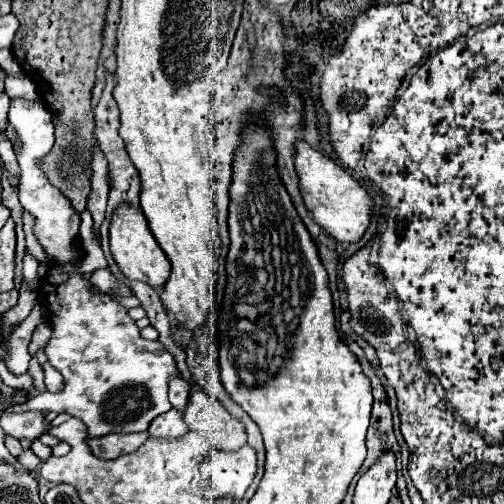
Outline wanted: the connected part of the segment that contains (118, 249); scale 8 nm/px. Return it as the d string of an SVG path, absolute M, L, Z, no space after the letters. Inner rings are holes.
M122 204L116 210L116 216L110 222L110 250L112 250L112 256L114 256L116 264L118 264L118 268L122 270L122 274L128 280L140 280L140 282L148 284L150 288L158 290L170 278L172 264L166 258L160 244L156 242L154 234L150 232L148 222L146 222L146 218L144 218L144 214L140 210L134 210L134 208L126 206L126 204Z

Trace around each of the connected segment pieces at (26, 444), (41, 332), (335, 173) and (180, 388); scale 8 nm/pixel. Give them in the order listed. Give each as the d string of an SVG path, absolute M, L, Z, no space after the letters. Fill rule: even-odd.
M22 438L20 440L20 444L22 444L22 454L18 456L18 462L26 468L26 470L30 470L30 472L34 472L40 464L42 464L42 460L32 452L32 440L28 440L28 438Z
M48 324L36 328L36 332L34 332L34 336L32 336L32 342L30 342L30 354L36 356L36 352L48 344L50 336L52 336L52 328L50 328Z
M306 140L294 142L294 166L300 180L300 192L306 210L312 214L314 222L320 224L338 242L358 240L370 224L372 200L368 192L336 162L326 158L320 150L312 148Z
M173 376L170 378L170 402L176 410L184 412L188 406L188 396L190 396L190 384L184 382L180 376Z

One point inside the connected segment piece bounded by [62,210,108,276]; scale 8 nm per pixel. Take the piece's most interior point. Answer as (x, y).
(94, 259)

